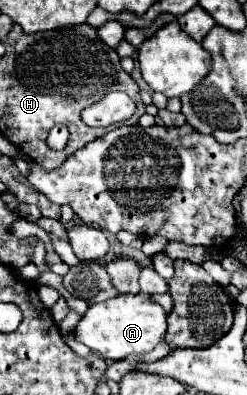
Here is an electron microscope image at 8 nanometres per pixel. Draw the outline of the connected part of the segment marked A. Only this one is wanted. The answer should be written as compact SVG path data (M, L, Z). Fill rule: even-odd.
M119 294L111 300L91 304L75 328L75 338L105 360L123 360L129 354L151 352L165 336L167 312L149 294Z

